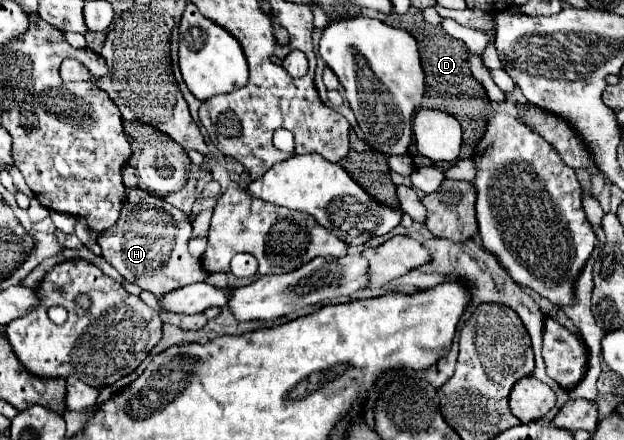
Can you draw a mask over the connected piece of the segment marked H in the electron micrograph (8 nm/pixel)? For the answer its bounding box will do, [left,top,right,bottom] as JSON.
[97,200,207,298]

